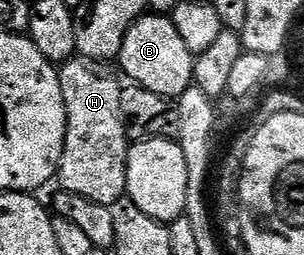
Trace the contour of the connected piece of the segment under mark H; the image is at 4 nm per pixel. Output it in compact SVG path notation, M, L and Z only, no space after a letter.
M75 56L57 67L60 93L64 95L66 135L56 182L61 189L84 196L84 200L111 207L126 197L126 161L132 143L126 137L120 116L123 87L118 86L106 66L109 65L97 58Z

